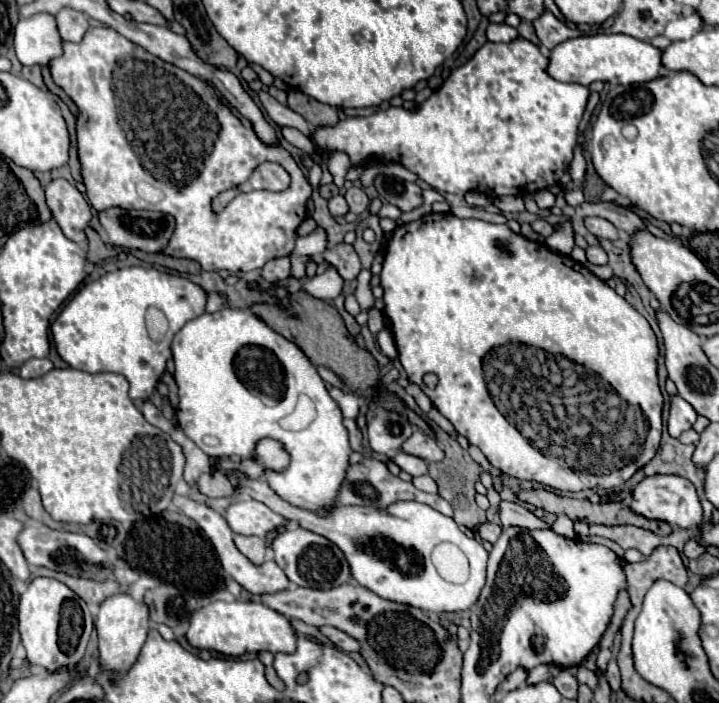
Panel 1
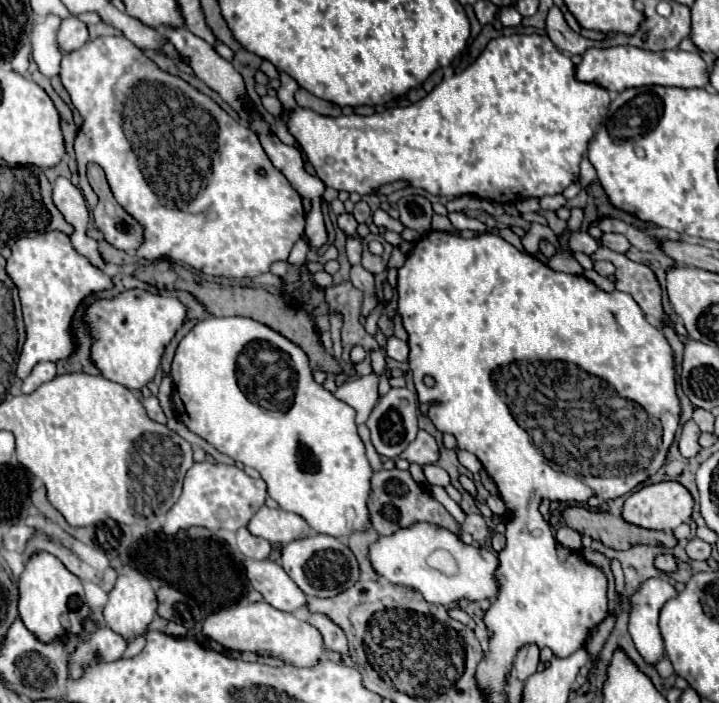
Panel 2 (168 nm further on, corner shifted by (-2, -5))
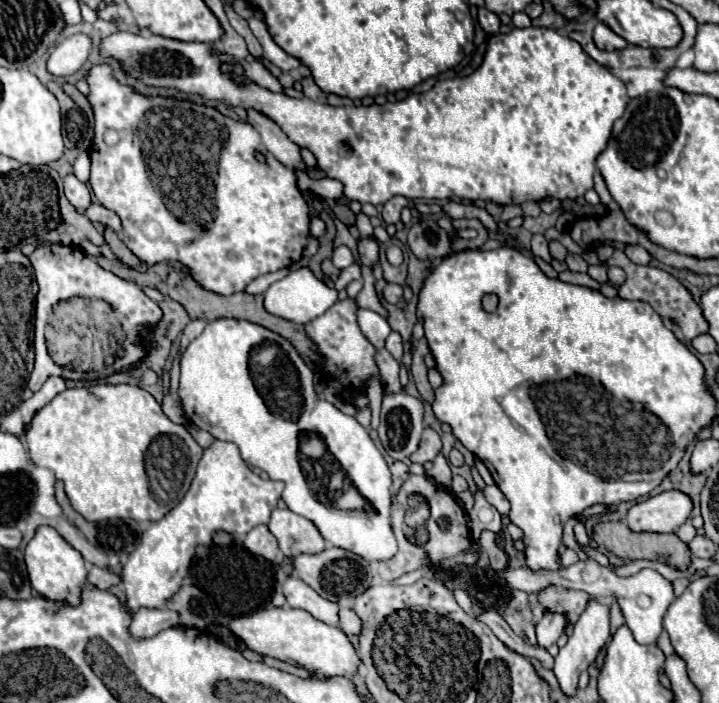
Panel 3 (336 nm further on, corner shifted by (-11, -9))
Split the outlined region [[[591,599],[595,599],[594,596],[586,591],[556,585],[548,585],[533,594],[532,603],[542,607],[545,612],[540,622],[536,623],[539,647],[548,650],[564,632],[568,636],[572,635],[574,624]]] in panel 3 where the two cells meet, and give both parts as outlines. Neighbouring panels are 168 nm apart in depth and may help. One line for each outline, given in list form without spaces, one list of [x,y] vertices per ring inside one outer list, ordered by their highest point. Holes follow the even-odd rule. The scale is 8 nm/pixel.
[[[548,585],[533,594],[532,603],[542,607],[546,613],[563,615],[567,621],[565,633],[570,636],[572,635],[574,624],[576,624],[591,599],[595,599],[594,596],[589,595],[586,591]]]
[[[544,613],[540,622],[536,623],[536,638],[538,645],[546,650],[557,643],[558,638],[565,632],[566,618],[556,613]]]

